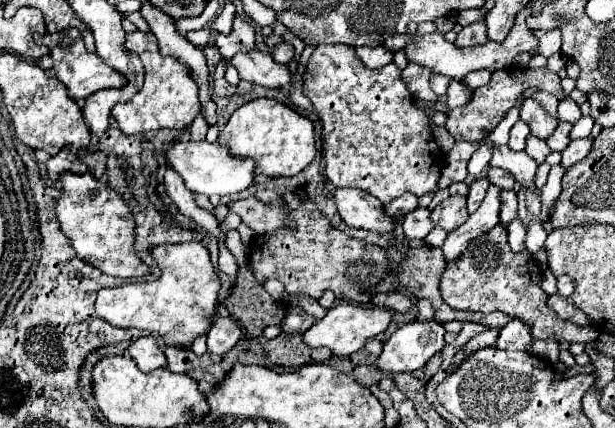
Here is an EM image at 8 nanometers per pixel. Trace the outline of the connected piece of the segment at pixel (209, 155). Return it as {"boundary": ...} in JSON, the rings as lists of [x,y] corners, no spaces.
{"boundary":[[[173,141],[169,145],[169,149],[165,151],[167,163],[183,177],[185,187],[193,193],[201,193],[201,195],[233,195],[233,193],[241,193],[245,189],[249,189],[255,183],[255,161],[247,159],[247,157],[235,157],[231,155],[231,151],[225,145],[219,143],[179,143]]]}

